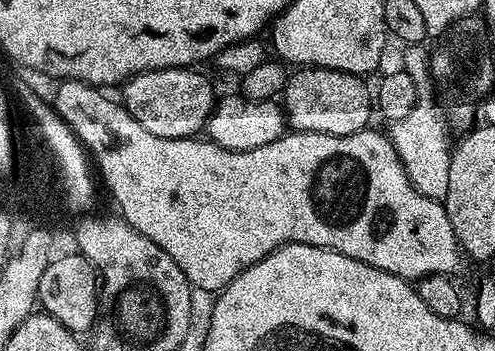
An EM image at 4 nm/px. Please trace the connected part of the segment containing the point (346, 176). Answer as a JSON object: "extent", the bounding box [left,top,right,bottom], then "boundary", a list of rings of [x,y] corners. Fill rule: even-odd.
{"extent":[50,79,462,294],"boundary":[[[61,79],[56,88],[56,97],[51,97],[50,103],[55,108],[61,118],[64,119],[66,126],[73,131],[73,134],[81,142],[81,146],[88,153],[99,179],[108,187],[108,192],[112,195],[112,200],[117,204],[119,215],[138,234],[150,238],[174,262],[178,262],[178,270],[186,274],[188,283],[193,289],[201,288],[210,294],[219,294],[224,291],[224,287],[242,270],[246,270],[254,262],[266,258],[275,248],[281,248],[284,244],[305,244],[306,246],[318,246],[328,248],[331,252],[342,254],[346,258],[354,258],[363,264],[374,266],[383,272],[394,274],[398,278],[409,282],[415,282],[424,276],[442,276],[455,273],[455,268],[462,261],[460,243],[454,238],[454,228],[450,226],[450,218],[446,214],[443,203],[439,200],[426,198],[410,182],[402,166],[398,154],[392,146],[391,139],[380,132],[365,130],[346,134],[345,136],[335,136],[334,134],[322,134],[321,132],[294,132],[289,131],[282,138],[270,142],[270,146],[258,146],[258,150],[226,150],[222,146],[213,144],[207,138],[189,138],[186,140],[171,140],[170,138],[158,138],[158,134],[150,134],[134,117],[126,111],[123,103],[119,99],[111,100],[107,96],[107,91],[99,87],[87,84],[84,80]]]}

